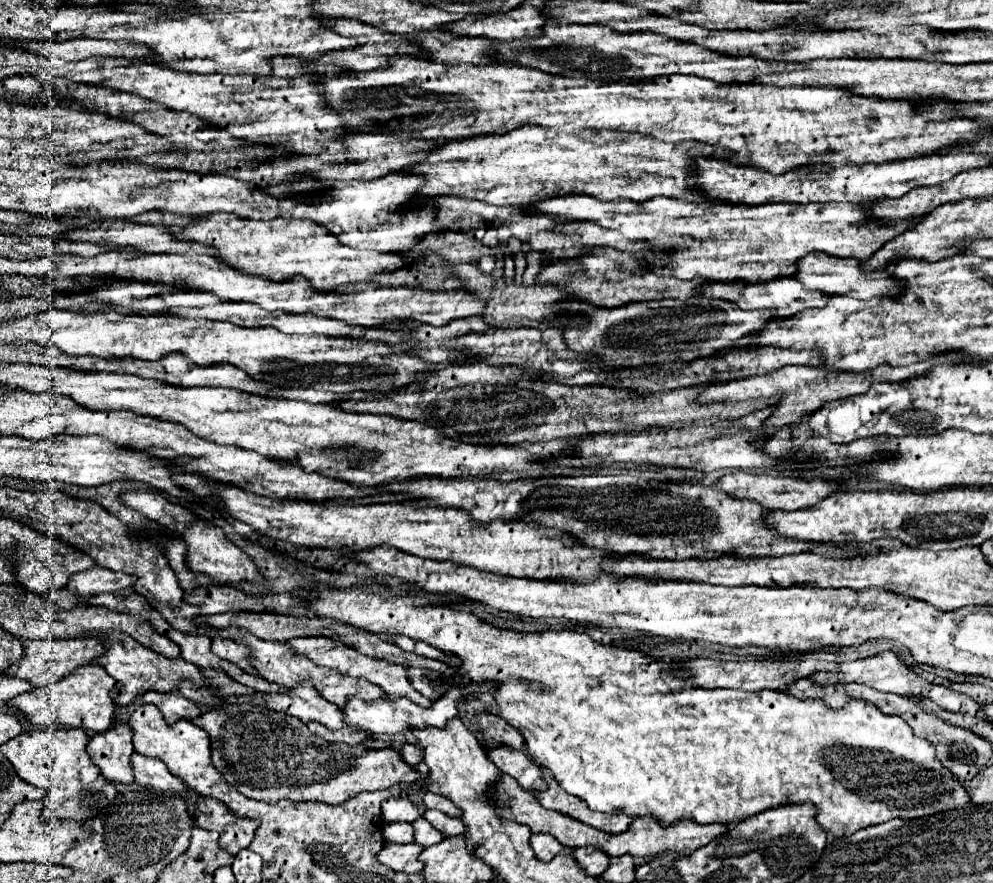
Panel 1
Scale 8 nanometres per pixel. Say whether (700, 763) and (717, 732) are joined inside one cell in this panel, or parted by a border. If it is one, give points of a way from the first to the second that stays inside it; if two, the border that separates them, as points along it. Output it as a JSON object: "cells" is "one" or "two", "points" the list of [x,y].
{"cells":"one","points":[[707,746]]}

